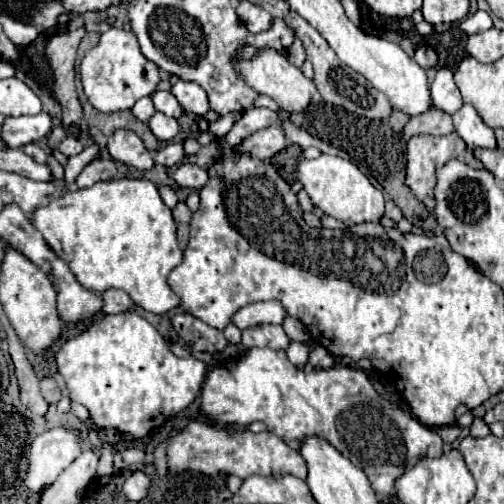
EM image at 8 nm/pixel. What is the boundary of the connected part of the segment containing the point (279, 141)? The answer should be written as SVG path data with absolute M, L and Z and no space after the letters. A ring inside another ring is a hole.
M272 125L272 127L266 127L264 131L258 131L256 135L248 137L242 145L240 145L240 151L256 157L256 159L262 159L262 161L270 161L278 151L286 149L290 145L290 141L286 139L284 135L284 129L280 125Z

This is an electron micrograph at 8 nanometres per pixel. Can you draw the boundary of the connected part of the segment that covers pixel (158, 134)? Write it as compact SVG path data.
M154 113L154 115L148 119L148 127L150 127L150 131L154 133L154 137L156 137L158 141L162 141L162 143L172 141L172 139L180 133L176 119L166 117L164 113Z

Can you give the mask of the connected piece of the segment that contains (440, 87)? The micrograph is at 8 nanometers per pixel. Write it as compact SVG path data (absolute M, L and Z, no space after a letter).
M438 69L436 71L436 77L432 81L432 101L434 101L434 107L444 111L444 113L454 113L462 107L462 97L460 97L460 91L456 87L456 81L454 81L454 75L450 69Z

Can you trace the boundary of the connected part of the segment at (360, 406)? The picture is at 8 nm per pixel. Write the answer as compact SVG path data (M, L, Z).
M252 347L244 357L227 361L230 362L209 371L202 384L200 409L210 421L240 427L262 421L268 425L268 431L286 441L320 435L360 467L370 479L372 489L382 497L396 497L396 479L420 459L442 455L444 443L440 435L420 425L414 417L406 417L394 405L390 429L390 403L378 393L374 397L374 385L362 369L336 364L329 369L306 372L288 361L284 349L274 351L270 347Z

